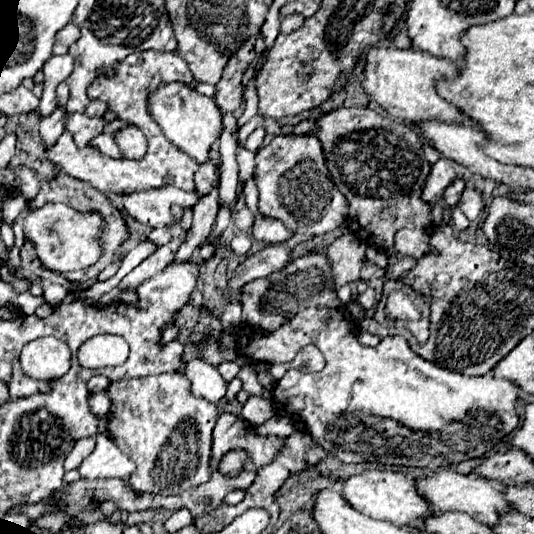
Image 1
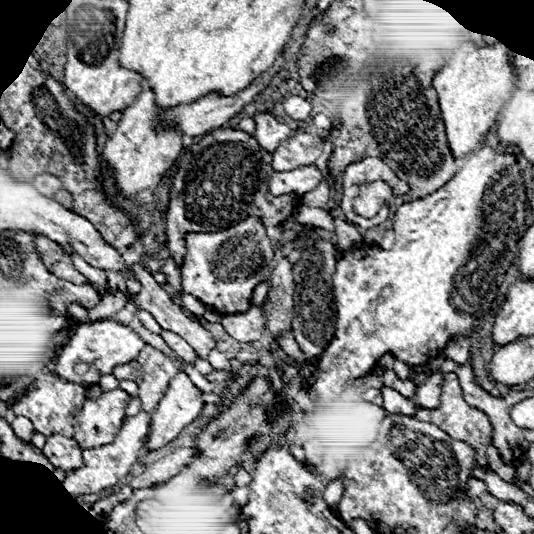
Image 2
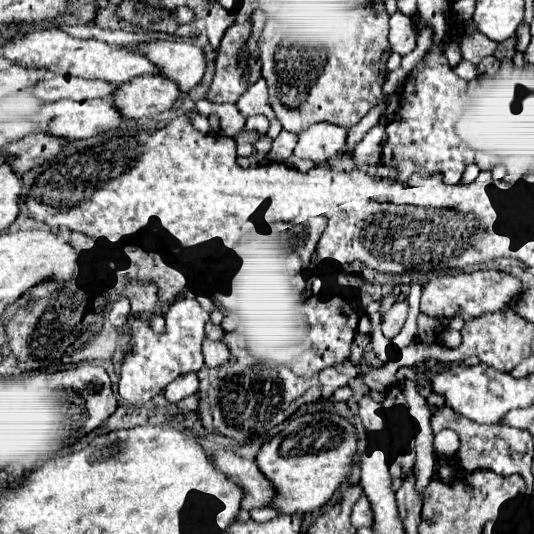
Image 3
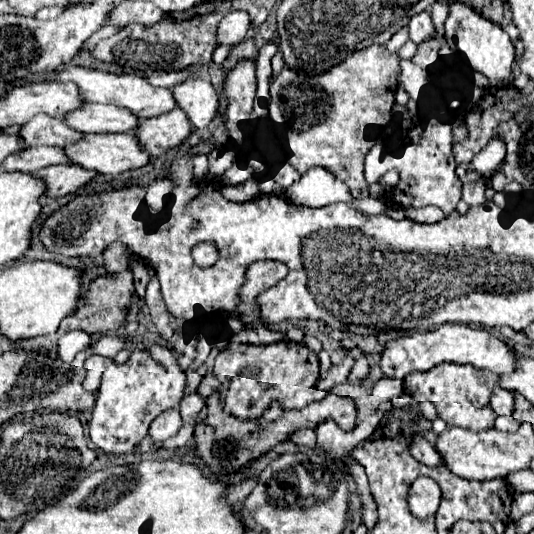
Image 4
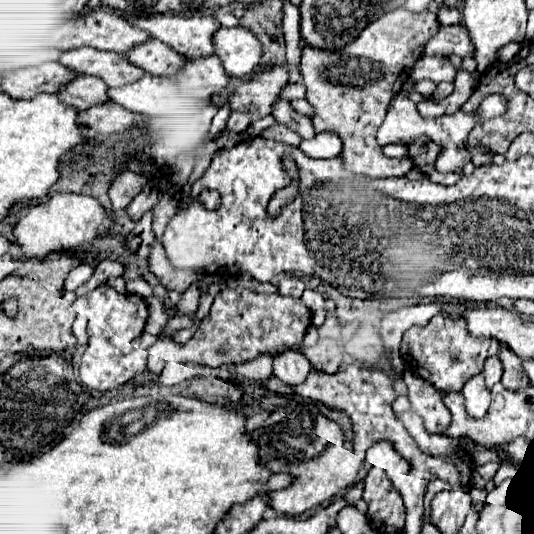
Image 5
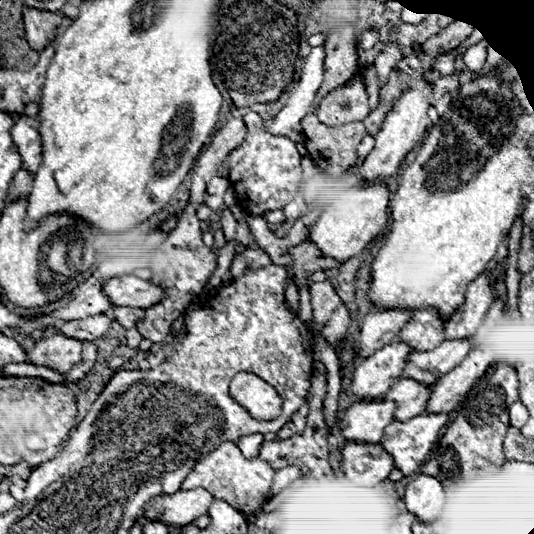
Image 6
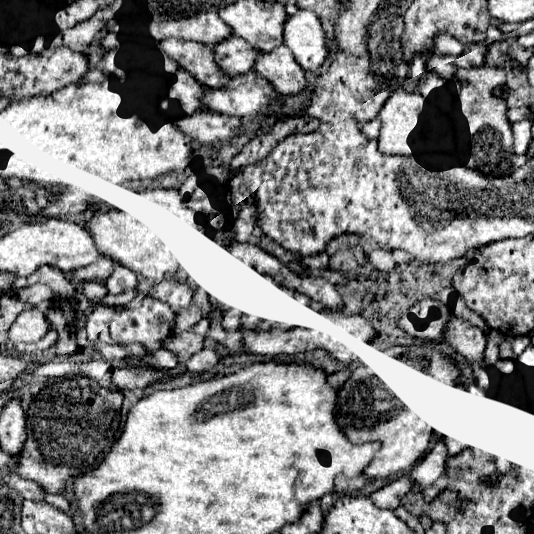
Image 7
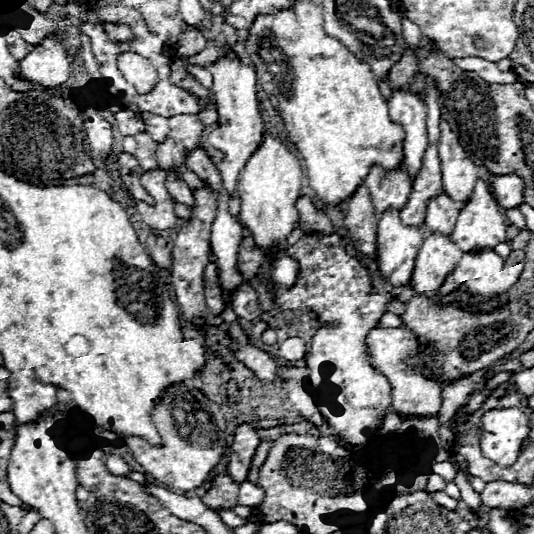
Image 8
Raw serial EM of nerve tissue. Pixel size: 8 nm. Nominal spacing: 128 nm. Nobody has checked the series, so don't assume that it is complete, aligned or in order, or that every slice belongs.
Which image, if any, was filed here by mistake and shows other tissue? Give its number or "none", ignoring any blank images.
none

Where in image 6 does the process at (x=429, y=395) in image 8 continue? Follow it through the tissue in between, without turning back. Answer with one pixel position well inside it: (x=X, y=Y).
(x=225, y=474)

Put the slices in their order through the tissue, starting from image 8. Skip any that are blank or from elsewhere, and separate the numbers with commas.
8, 7, 6, 5, 4, 3, 2, 1

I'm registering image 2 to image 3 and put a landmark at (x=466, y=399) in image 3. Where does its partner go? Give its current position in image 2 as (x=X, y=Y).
(x=77, y=353)

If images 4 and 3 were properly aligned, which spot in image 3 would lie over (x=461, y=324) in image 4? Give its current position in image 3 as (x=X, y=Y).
(x=502, y=271)

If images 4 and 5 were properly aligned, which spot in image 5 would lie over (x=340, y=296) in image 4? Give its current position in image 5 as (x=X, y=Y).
(x=340, y=254)

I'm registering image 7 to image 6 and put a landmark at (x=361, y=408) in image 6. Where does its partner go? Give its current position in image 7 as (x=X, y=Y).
(x=250, y=79)

